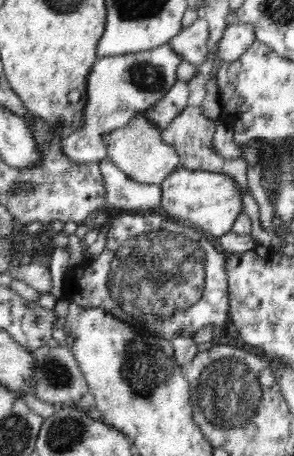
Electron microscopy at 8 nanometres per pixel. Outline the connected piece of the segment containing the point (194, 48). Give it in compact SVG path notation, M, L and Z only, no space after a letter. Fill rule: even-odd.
M197 18L191 26L183 27L169 43L183 60L201 65L209 55L209 24L206 18Z

